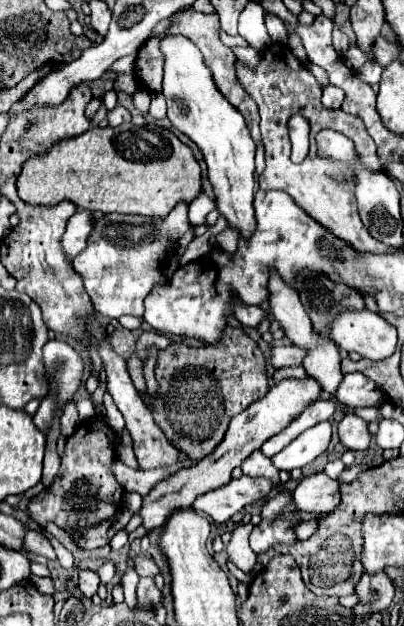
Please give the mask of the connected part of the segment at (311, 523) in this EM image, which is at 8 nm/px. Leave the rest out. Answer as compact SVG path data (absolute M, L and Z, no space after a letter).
M323 513L318 515L317 518L299 523L297 525L297 528L295 528L295 533L297 534L297 538L299 538L299 540L308 539L316 532L319 520L325 519L327 516L328 514Z

